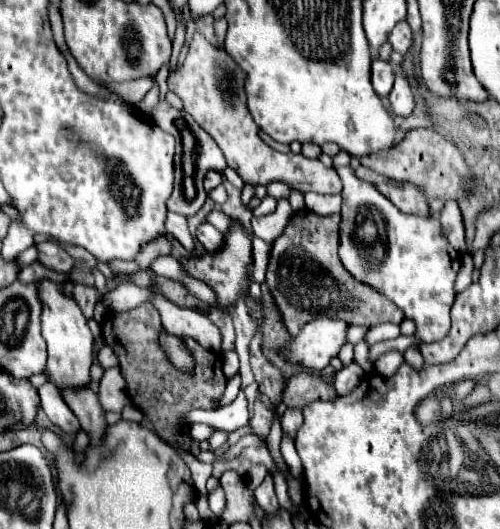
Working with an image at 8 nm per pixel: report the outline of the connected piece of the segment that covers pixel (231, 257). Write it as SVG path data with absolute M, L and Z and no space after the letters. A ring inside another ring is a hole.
M239 224L233 226L231 234L225 236L227 238L227 246L223 246L223 250L219 250L219 254L207 254L203 258L197 260L181 260L183 266L199 280L207 282L215 294L221 306L229 306L233 304L237 298L241 298L245 294L245 290L249 288L249 274L247 274L247 266L251 264L251 234L245 232Z

